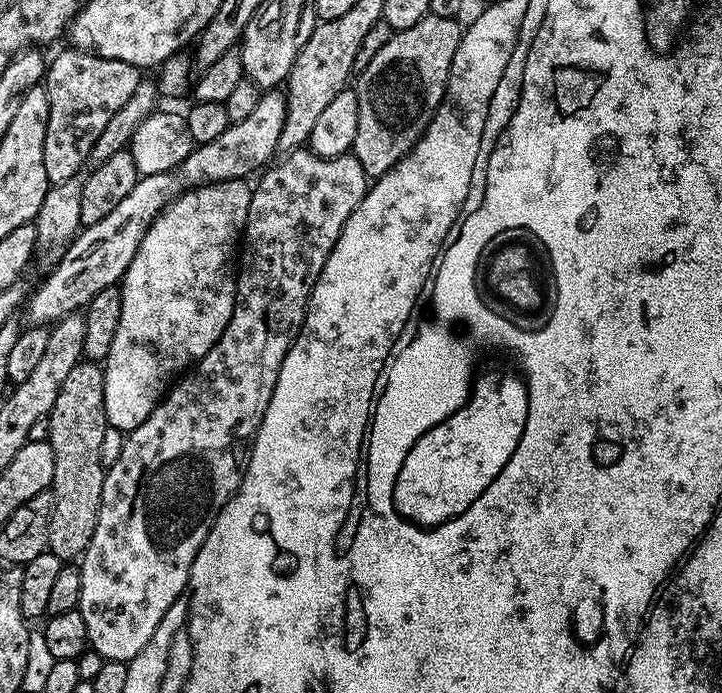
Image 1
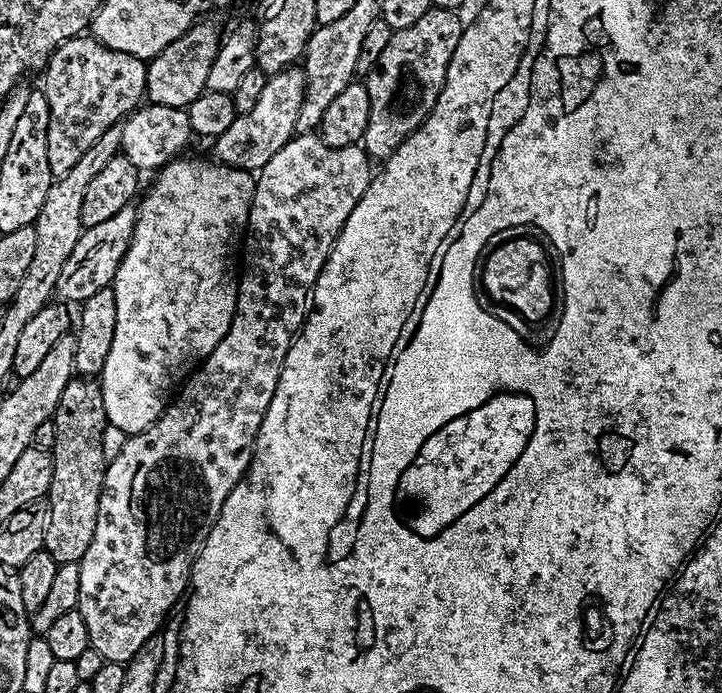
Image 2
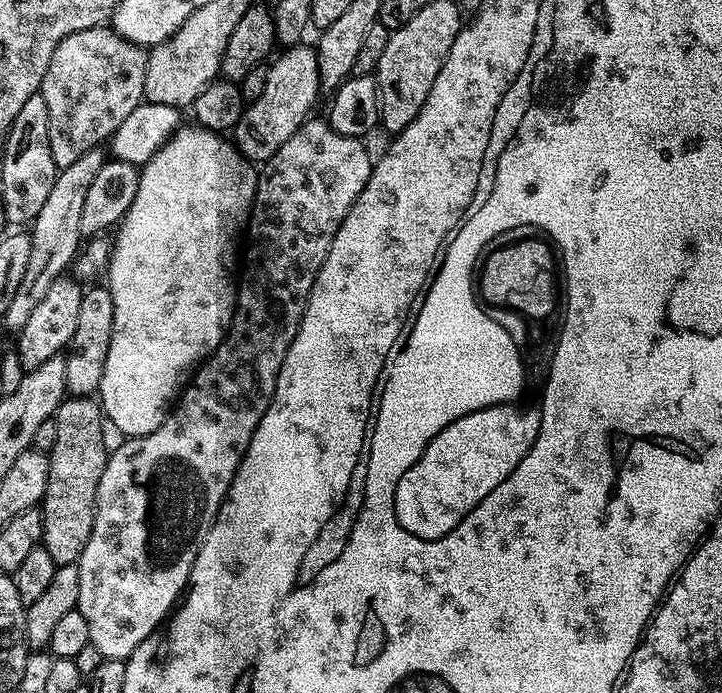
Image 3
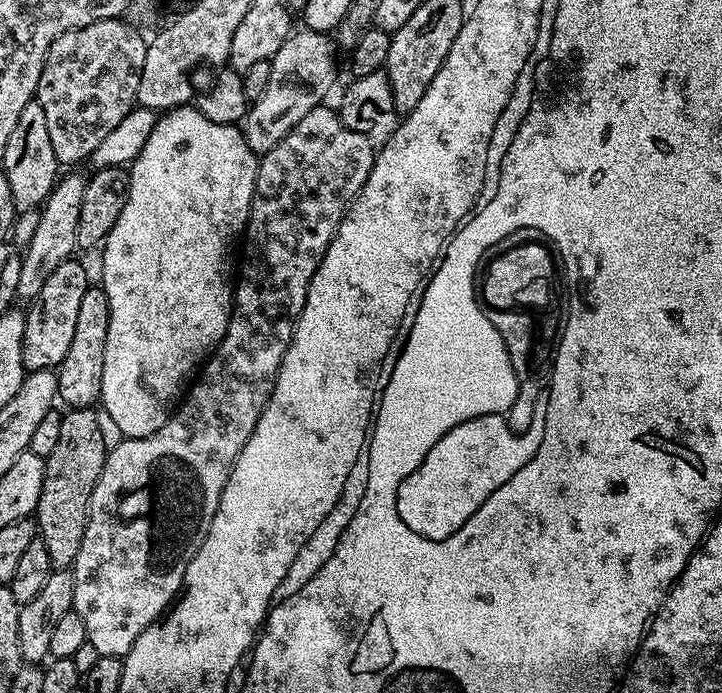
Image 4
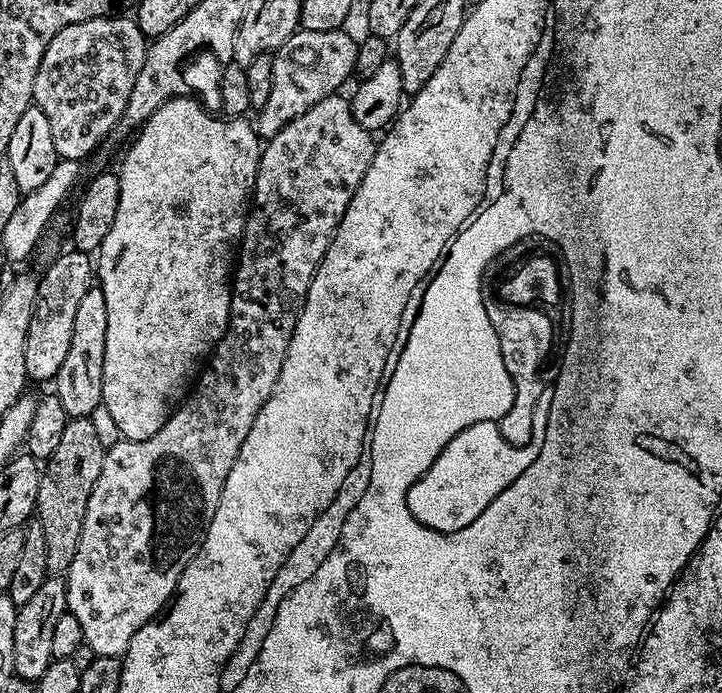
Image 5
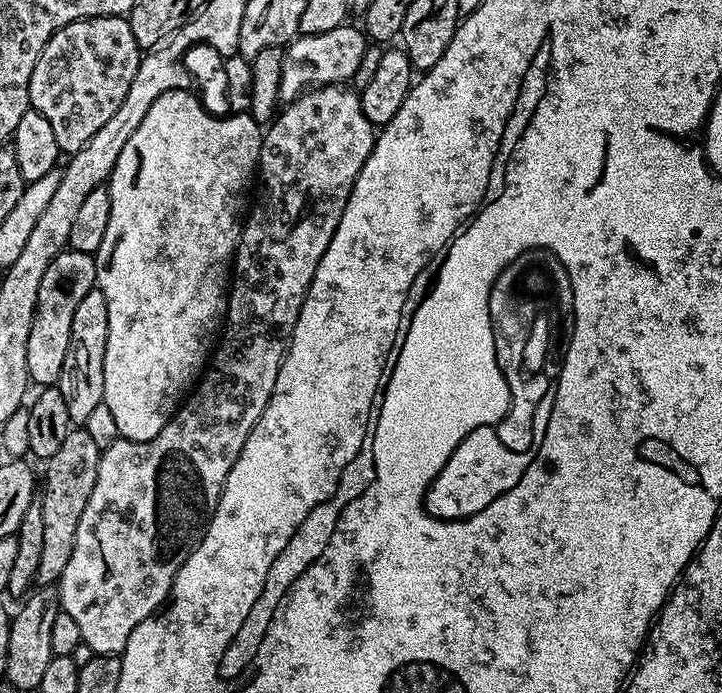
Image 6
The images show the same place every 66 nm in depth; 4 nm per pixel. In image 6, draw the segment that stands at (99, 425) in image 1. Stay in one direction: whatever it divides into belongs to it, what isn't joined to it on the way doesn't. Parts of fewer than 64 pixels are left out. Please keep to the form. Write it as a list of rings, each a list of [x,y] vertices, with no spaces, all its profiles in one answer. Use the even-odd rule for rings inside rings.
[[[76,426],[71,429],[71,432],[66,434],[66,438],[63,439],[62,446],[55,451],[54,456],[46,460],[46,466],[48,469],[45,470],[44,476],[42,472],[42,495],[39,497],[39,504],[42,506],[42,559],[38,562],[38,574],[36,575],[36,584],[40,586],[52,586],[57,583],[62,574],[62,570],[66,570],[66,562],[70,562],[70,554],[74,554],[74,538],[78,534],[78,522],[82,522],[82,510],[86,510],[86,502],[90,502],[90,494],[94,494],[94,481],[98,478],[98,462],[100,461],[101,450],[98,448],[97,443],[90,438],[90,434],[87,433],[87,430],[84,426]]]

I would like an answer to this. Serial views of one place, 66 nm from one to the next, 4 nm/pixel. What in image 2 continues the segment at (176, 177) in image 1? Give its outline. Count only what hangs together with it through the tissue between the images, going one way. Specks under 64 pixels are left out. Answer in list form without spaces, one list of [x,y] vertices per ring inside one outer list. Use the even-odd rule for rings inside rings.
[[[293,66],[269,76],[257,104],[249,112],[239,113],[230,130],[215,140],[215,159],[231,168],[245,168],[250,173],[266,166],[266,162],[270,162],[270,158],[274,158],[274,154],[278,154],[278,150],[282,150],[282,146],[286,146],[286,142],[297,135],[296,123],[303,101],[303,67]],[[128,205],[113,217],[98,222],[97,226],[85,228],[80,233],[77,245],[71,250],[61,273],[58,274],[55,297],[59,301],[66,304],[71,304],[70,302],[81,304],[98,290],[111,285],[113,278],[116,277],[118,266],[129,248],[129,242],[132,241],[136,213],[137,209],[133,205]]]

